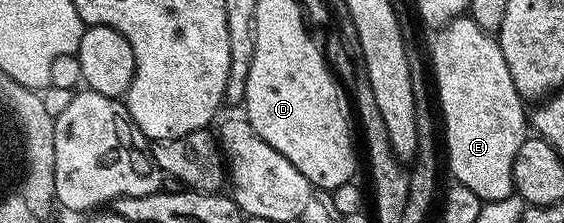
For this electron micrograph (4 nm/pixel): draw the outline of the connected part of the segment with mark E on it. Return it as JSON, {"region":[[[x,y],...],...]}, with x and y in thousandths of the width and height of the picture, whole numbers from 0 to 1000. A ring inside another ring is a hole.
{"region":[[[816,76],[801,85],[789,121],[777,126],[771,197],[764,211],[764,265],[761,247],[761,283],[771,296],[771,354],[768,336],[768,372],[778,386],[778,462],[785,475],[785,552],[793,565],[793,731],[800,744],[800,803],[809,821],[824,830],[824,848],[839,848],[839,865],[846,865],[846,883],[865,910],[874,901],[888,901],[895,883],[902,883],[910,865],[913,816],[910,812],[910,722],[917,704],[917,668],[924,668],[927,637],[938,619],[938,516],[927,480],[931,448],[917,417],[917,399],[910,381],[910,345],[902,345],[902,291],[895,291],[895,256],[885,215],[885,179],[869,139],[856,139],[833,76]]]}

